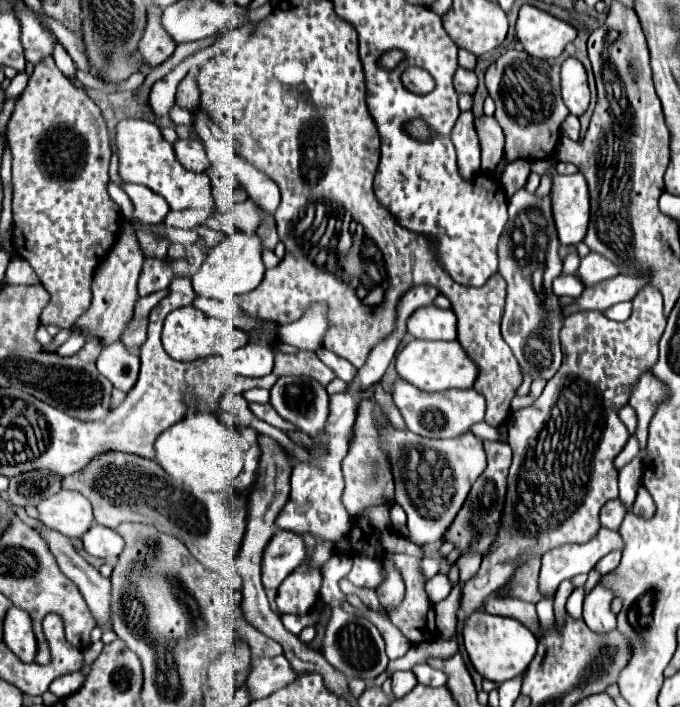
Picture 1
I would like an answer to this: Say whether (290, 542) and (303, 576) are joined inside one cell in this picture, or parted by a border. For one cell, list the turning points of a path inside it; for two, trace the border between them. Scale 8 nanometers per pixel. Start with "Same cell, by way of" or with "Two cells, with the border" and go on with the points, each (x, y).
Two cells, with the border (277, 590), (282, 581), (289, 577), (298, 567), (301, 567), (307, 559), (307, 547), (301, 535)

